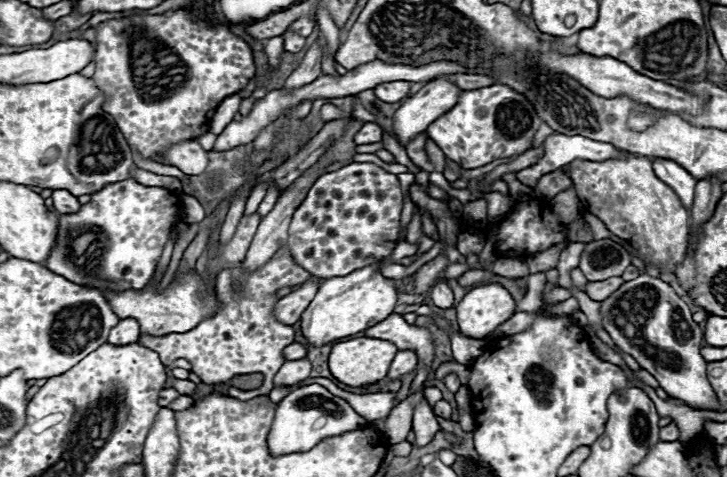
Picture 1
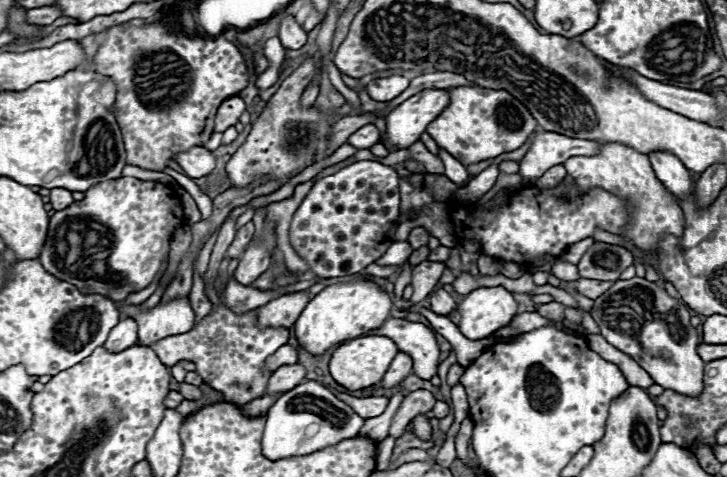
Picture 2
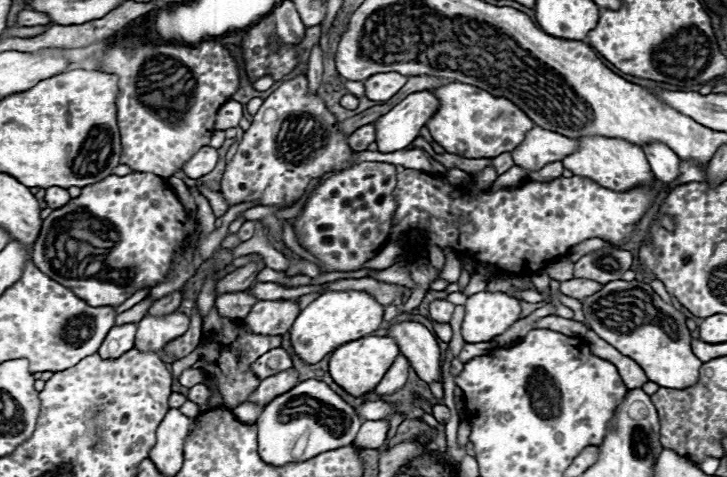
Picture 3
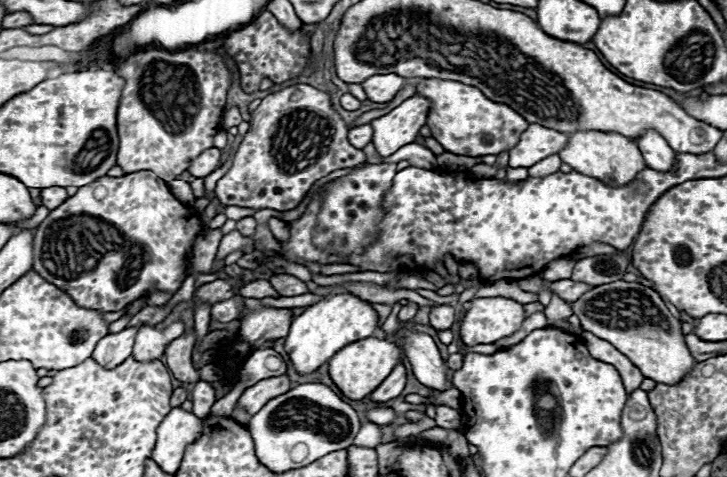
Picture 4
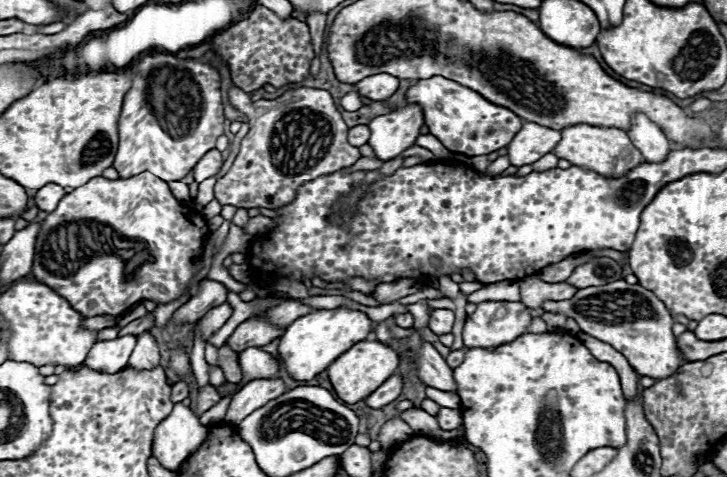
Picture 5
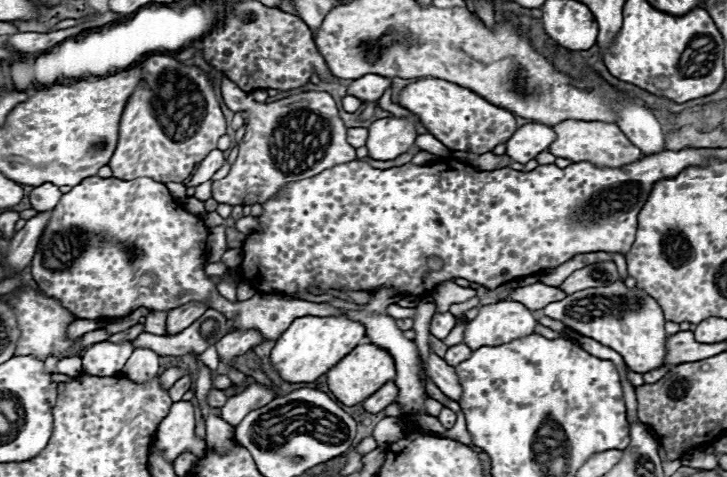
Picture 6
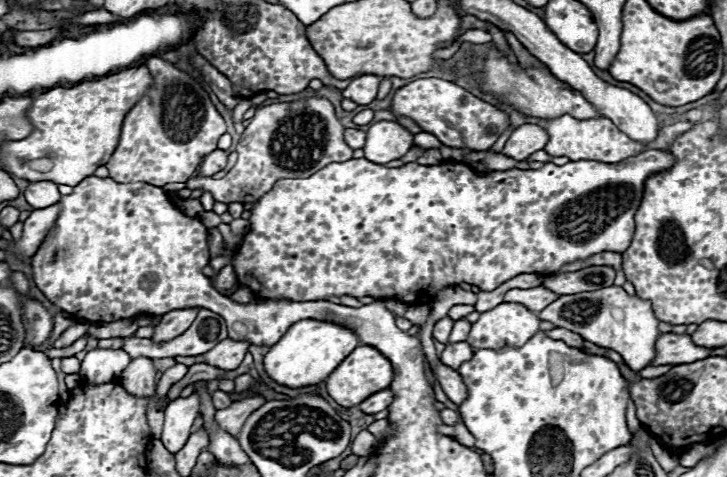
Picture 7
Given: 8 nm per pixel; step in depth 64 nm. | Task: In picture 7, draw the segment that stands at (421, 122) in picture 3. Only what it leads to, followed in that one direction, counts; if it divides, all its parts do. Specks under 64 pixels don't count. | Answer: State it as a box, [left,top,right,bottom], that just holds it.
[364,120,414,164]

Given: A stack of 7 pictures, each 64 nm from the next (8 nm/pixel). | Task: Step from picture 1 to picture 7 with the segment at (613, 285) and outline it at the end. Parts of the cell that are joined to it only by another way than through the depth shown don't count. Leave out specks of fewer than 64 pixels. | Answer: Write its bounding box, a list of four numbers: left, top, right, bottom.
[504,286,560,310]

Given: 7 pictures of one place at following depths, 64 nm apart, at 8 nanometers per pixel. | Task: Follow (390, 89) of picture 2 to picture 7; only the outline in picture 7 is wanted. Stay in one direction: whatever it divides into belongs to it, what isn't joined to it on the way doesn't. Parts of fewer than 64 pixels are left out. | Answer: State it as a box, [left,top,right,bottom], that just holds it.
[342,74,382,106]

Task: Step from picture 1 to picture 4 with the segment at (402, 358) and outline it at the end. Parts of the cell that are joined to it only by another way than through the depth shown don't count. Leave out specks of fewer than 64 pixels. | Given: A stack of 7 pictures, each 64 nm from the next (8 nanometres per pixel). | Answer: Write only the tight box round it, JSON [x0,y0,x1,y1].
[370,362,406,404]

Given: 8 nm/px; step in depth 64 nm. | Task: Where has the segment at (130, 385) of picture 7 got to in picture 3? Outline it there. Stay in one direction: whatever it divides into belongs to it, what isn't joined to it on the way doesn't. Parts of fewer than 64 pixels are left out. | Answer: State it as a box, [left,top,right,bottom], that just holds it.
[134,312,190,352]

